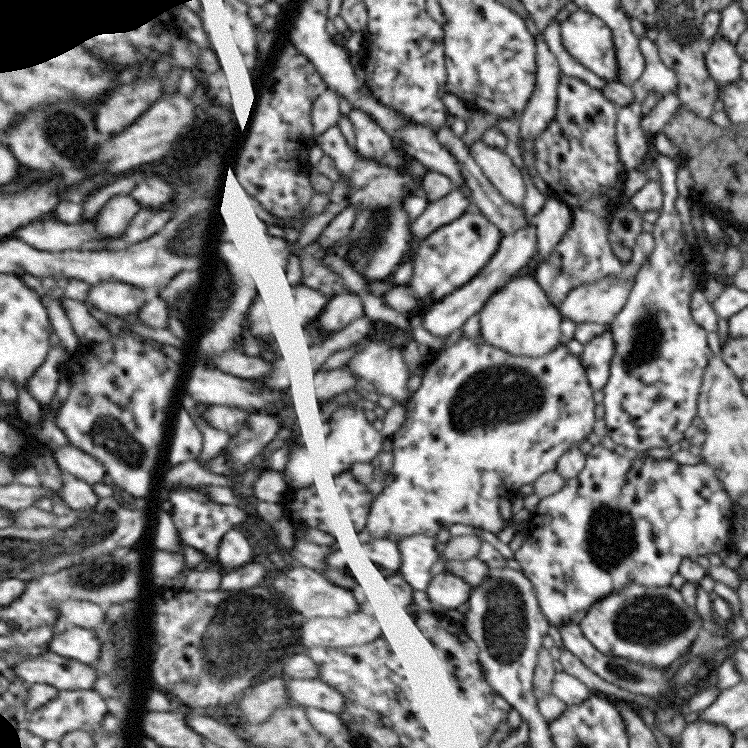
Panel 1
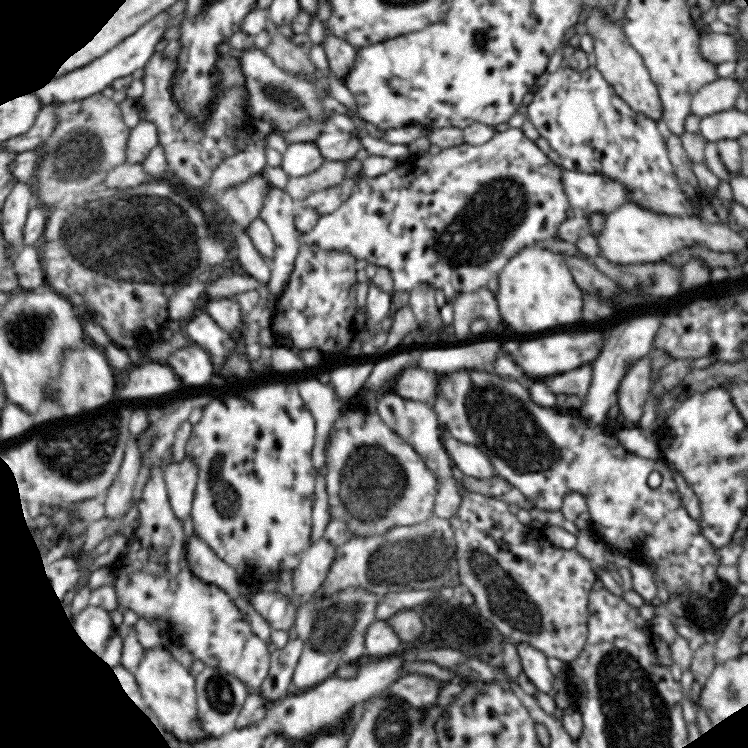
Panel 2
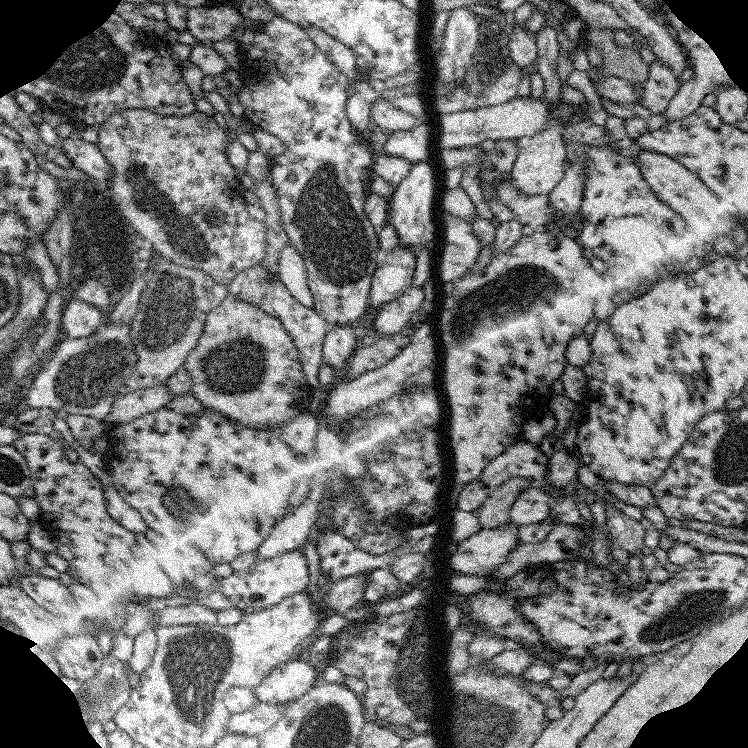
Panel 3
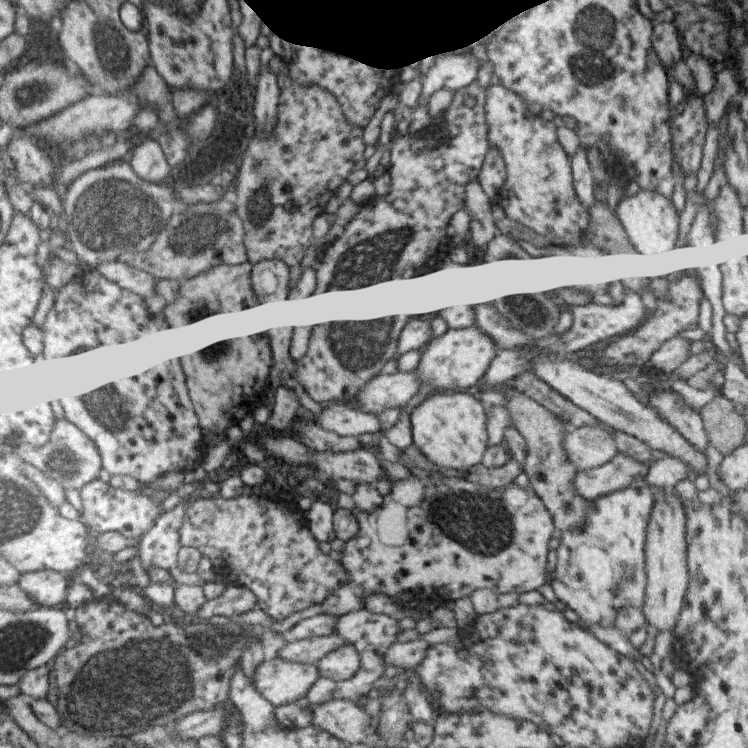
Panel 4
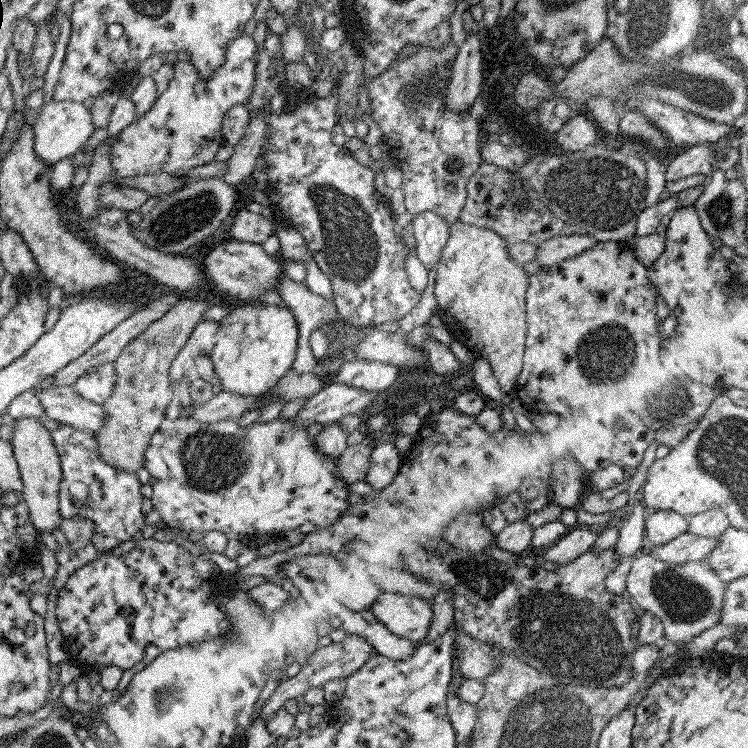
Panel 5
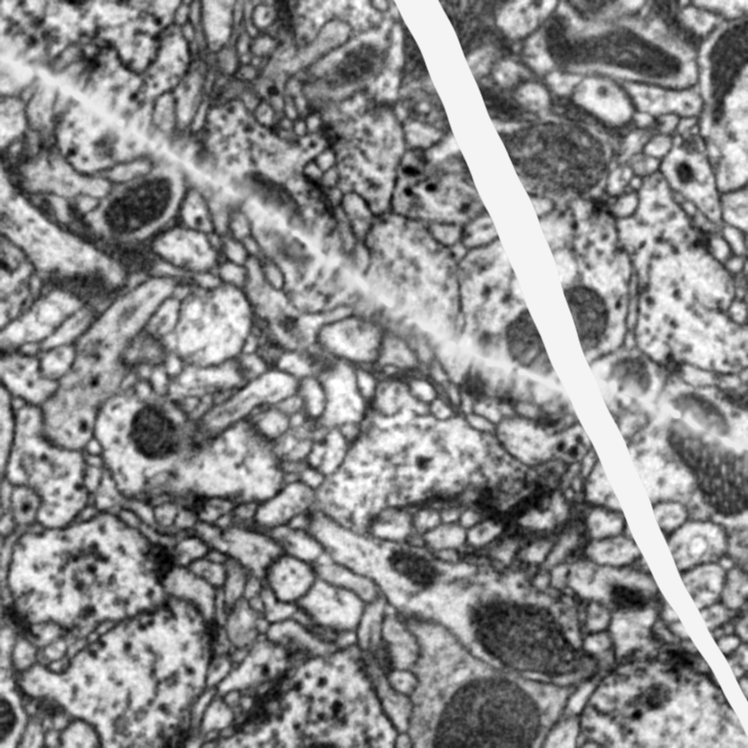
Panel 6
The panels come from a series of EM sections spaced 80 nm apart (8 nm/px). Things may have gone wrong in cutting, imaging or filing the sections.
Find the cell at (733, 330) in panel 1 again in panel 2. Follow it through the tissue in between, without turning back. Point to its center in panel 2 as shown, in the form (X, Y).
(719, 95)

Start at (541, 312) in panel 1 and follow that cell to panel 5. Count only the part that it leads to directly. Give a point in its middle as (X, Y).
(255, 348)

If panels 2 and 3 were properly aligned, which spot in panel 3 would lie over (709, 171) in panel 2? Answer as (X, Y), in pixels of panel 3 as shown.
(609, 109)

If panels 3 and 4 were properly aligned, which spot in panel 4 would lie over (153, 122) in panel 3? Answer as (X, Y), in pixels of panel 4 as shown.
(332, 107)

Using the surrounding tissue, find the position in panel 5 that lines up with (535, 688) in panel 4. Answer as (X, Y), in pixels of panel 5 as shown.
(167, 615)

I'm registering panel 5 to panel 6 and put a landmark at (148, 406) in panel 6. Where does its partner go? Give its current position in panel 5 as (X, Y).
(194, 435)

